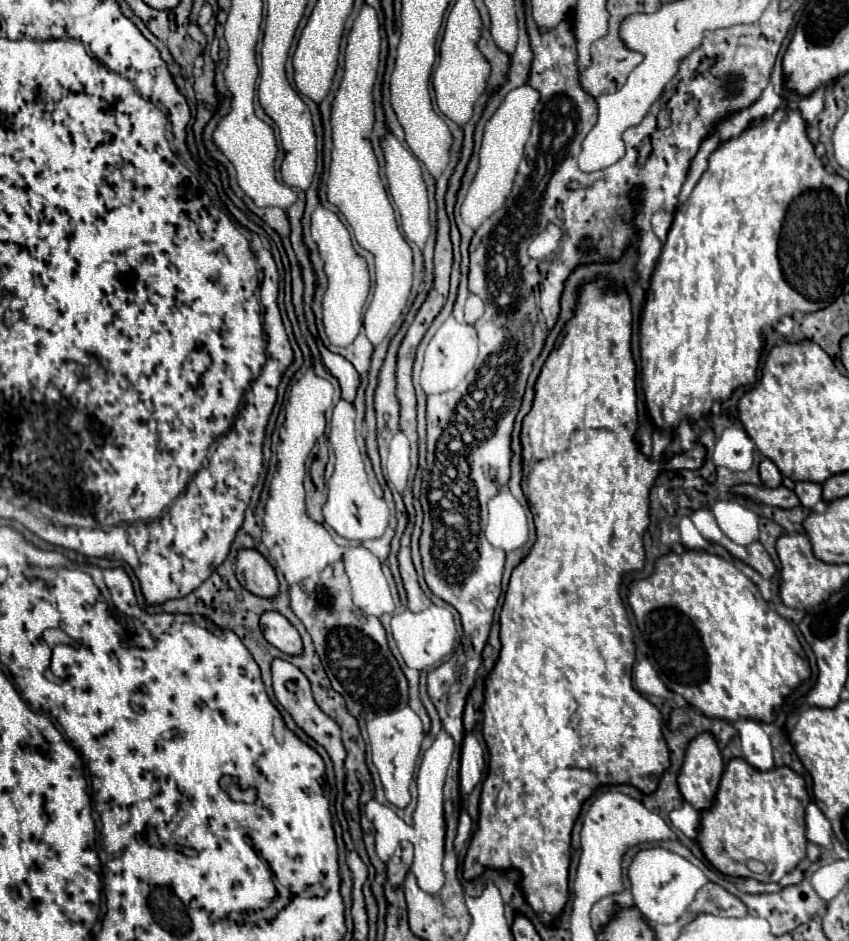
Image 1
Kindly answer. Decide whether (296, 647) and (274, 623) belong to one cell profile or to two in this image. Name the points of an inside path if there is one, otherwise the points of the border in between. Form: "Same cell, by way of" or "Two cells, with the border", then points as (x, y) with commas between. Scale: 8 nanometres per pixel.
Same cell, by way of (280, 631)

